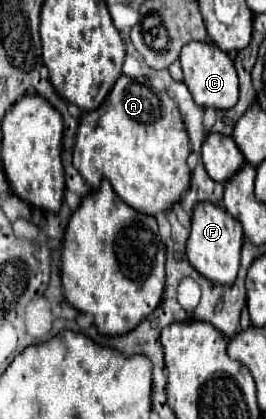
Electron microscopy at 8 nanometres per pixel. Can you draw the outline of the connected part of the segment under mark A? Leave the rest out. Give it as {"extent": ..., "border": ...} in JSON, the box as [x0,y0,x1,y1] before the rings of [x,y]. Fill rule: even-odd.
{"extent":[73,75,191,215],"border":[[[121,75],[95,111],[85,111],[79,121],[73,147],[73,165],[94,190],[107,177],[135,211],[157,215],[169,211],[189,189],[191,169],[187,167],[189,137],[177,103],[165,89],[155,89],[147,79]]]}

